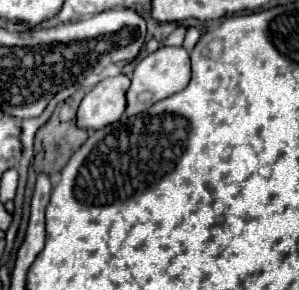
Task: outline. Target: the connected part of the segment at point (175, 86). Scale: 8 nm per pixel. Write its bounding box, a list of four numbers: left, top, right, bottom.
[126,46,190,116]

